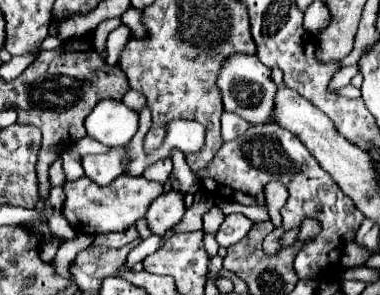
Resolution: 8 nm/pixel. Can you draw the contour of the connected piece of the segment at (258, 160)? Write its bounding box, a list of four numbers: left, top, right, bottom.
[196,124,364,278]

